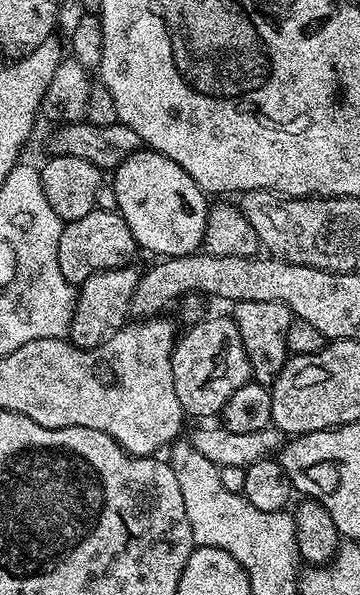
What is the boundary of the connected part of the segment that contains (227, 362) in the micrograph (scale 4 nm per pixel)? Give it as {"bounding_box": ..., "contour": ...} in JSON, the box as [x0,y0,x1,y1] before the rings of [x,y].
{"bounding_box":[173,316,252,417],"contour":[[[230,316],[200,319],[190,326],[187,334],[175,343],[173,359],[173,388],[177,391],[184,414],[191,417],[211,417],[222,414],[229,395],[252,380],[251,364],[241,343],[241,331]]]}

